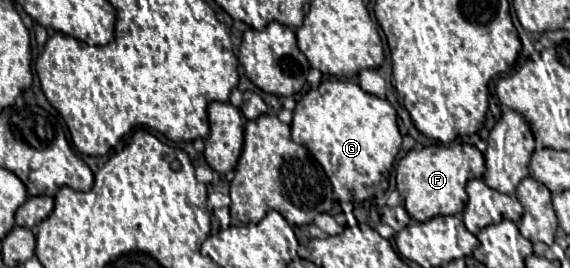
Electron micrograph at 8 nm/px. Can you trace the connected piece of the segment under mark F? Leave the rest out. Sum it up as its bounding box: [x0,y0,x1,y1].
[396,143,486,222]

